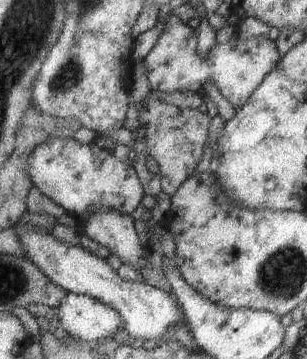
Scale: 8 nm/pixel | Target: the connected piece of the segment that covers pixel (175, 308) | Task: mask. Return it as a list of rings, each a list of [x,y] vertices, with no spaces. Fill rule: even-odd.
[[[21,224],[16,229],[23,249],[27,251],[29,259],[41,272],[68,292],[93,296],[114,307],[121,315],[123,326],[131,338],[156,339],[158,343],[161,343],[161,337],[167,333],[169,325],[181,319],[183,309],[175,296],[165,290],[153,287],[145,281],[124,280],[118,274],[118,270],[113,269],[105,259],[101,259],[84,247],[61,241],[43,229],[37,229],[37,227],[27,229]]]

